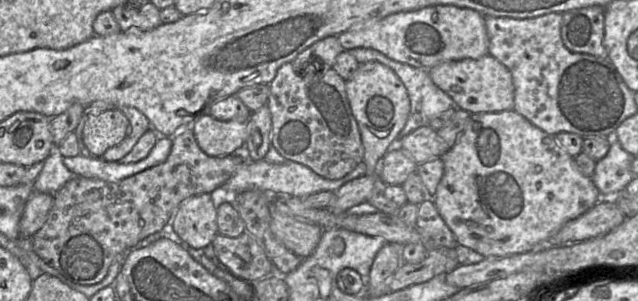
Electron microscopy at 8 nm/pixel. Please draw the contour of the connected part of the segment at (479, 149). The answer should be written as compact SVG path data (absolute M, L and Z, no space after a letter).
M514 110L471 114L465 129L459 135L455 145L441 158L444 163L444 173L432 200L440 216L454 234L458 246L462 250L465 250L471 258L503 257L512 254L522 254L538 246L545 245L567 222L581 216L602 199L602 195L592 178L585 176L579 170L574 157L558 143L556 135L548 134L539 129Z

